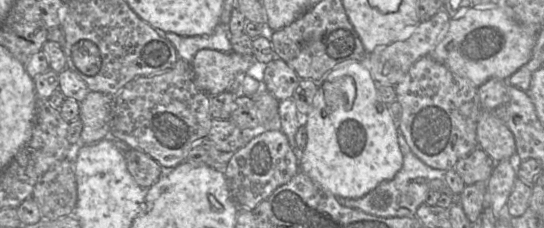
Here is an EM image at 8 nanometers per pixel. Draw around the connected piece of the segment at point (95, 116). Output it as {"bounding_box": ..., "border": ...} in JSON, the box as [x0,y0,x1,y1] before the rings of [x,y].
{"bounding_box":[79,91,111,144],"border":[[[89,91],[79,103],[79,118],[83,123],[80,141],[92,144],[108,137],[111,100],[110,95]]]}

